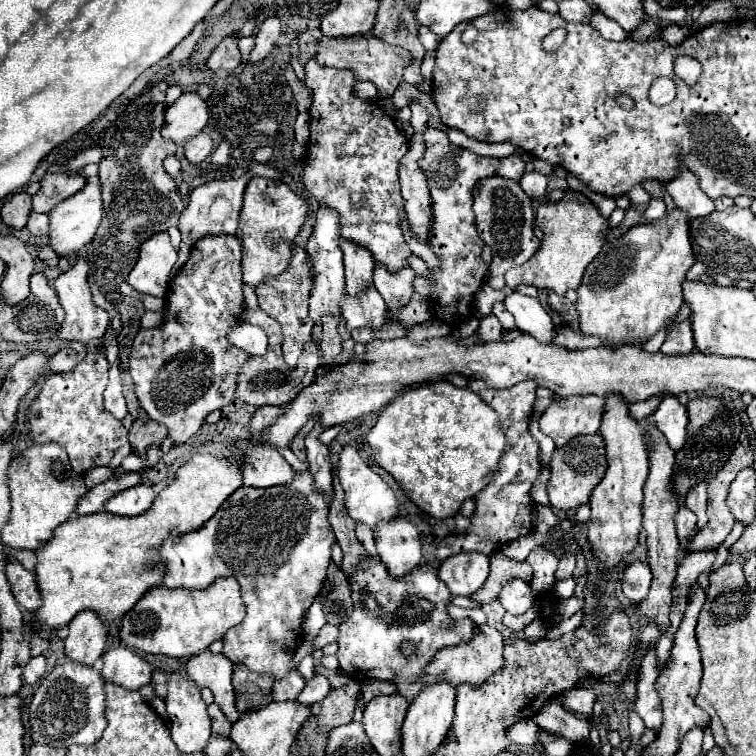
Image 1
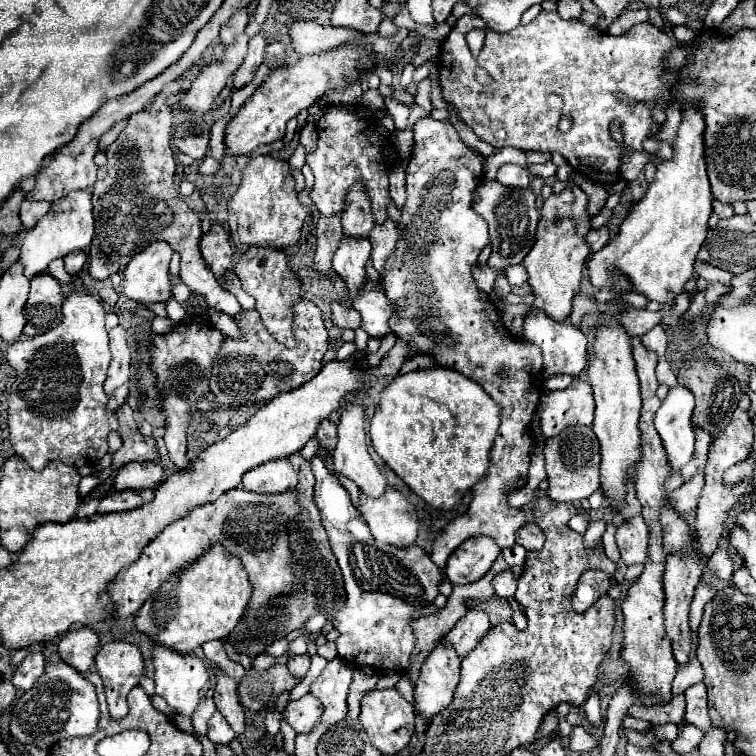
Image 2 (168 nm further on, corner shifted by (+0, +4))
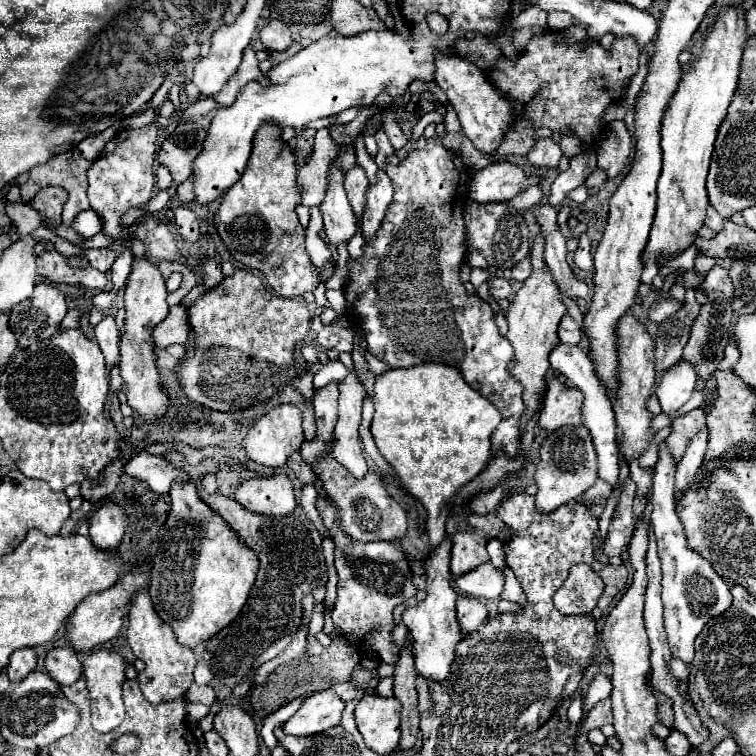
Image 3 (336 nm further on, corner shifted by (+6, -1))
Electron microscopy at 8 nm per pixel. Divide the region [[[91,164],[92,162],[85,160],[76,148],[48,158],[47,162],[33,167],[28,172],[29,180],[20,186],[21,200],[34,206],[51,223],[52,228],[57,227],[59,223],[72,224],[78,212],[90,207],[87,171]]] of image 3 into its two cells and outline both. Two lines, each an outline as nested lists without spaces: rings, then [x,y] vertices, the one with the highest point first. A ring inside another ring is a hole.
[[[76,148],[69,149],[69,151],[64,151],[64,153],[59,153],[52,158],[48,158],[47,162],[33,167],[33,169],[28,172],[29,180],[27,181],[27,183],[20,186],[21,200],[23,200],[23,203],[31,203],[31,201],[33,201],[33,198],[39,193],[39,190],[41,190],[42,188],[59,186],[60,188],[65,189],[68,195],[67,200],[64,203],[64,207],[62,208],[62,224],[72,224],[75,215],[78,212],[82,210],[88,210],[88,208],[90,207],[87,194],[87,171],[91,164],[92,162],[85,160],[82,154],[79,153],[79,150]]]
[[[59,186],[45,187],[33,198],[30,206],[41,213],[51,223],[52,228],[62,223],[62,208],[67,200],[67,192]]]

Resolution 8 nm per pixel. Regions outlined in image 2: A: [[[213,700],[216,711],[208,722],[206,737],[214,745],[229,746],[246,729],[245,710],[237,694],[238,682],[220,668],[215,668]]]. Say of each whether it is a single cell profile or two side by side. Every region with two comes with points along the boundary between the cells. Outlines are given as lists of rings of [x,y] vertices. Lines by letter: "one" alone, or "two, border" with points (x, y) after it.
A: two, border (216, 709), (227, 723), (236, 737)

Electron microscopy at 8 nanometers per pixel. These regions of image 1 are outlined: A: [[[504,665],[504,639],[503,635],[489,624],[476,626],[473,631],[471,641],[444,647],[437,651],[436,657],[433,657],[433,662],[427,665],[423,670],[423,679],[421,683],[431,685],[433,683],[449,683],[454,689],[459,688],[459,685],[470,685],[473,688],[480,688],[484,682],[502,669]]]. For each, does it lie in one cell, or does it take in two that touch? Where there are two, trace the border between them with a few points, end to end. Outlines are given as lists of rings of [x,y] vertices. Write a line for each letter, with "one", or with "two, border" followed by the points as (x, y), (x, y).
A: one

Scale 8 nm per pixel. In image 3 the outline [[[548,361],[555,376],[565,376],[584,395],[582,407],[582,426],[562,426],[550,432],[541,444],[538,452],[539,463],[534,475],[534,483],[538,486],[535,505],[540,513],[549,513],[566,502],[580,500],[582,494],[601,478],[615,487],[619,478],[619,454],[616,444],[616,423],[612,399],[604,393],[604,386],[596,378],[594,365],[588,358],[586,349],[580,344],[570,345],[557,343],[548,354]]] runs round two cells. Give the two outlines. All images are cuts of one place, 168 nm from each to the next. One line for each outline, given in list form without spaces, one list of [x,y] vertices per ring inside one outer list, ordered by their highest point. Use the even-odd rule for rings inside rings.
[[[557,343],[557,346],[554,346],[551,352],[549,352],[548,361],[551,370],[555,372],[555,376],[563,374],[569,382],[573,383],[573,387],[579,389],[580,393],[584,395],[582,407],[583,425],[590,432],[597,452],[598,478],[615,487],[620,474],[620,460],[616,444],[616,423],[612,399],[606,396],[604,386],[601,385],[599,378],[596,378],[594,365],[592,365],[591,359],[588,358],[586,349],[580,347],[580,344]]]
[[[566,425],[550,433],[538,450],[540,459],[534,475],[534,483],[538,486],[535,505],[540,513],[549,513],[566,502],[580,500],[598,478],[597,452],[591,434],[584,425]]]

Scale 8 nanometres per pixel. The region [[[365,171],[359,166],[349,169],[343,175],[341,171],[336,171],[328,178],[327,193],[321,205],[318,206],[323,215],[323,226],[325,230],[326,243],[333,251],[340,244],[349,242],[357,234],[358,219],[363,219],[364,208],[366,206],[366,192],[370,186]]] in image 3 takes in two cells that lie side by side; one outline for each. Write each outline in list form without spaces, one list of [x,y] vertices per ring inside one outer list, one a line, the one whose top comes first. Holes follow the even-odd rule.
[[[359,166],[349,169],[344,174],[344,188],[353,213],[357,219],[363,219],[366,206],[366,192],[370,186],[365,171]]]
[[[336,171],[328,178],[327,193],[318,206],[323,215],[326,243],[333,251],[357,234],[357,217],[353,213],[344,188],[344,175]]]

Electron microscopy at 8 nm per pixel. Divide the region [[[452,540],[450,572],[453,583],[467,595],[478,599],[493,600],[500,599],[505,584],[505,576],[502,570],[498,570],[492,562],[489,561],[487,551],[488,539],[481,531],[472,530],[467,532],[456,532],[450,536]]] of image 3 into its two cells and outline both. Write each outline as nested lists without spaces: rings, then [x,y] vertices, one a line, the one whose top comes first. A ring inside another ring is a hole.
[[[459,531],[450,538],[452,540],[450,572],[453,580],[489,561],[488,539],[481,531]]]
[[[488,561],[475,570],[454,579],[453,583],[467,597],[493,600],[494,598],[500,599],[505,576],[502,570],[498,570],[492,562]]]

